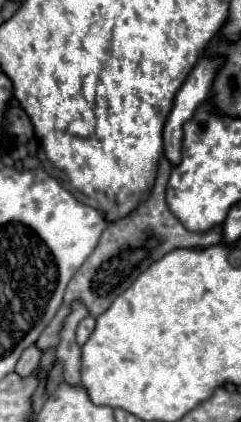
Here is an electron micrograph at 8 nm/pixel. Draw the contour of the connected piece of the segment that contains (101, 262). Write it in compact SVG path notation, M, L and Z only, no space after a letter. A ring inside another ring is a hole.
M162 158L160 166L158 166L156 184L154 184L148 200L142 202L128 218L122 218L104 230L94 252L88 256L88 260L80 266L80 270L70 280L66 294L64 294L64 302L62 302L60 310L56 312L54 320L40 334L36 346L42 352L46 352L50 348L58 348L64 320L72 312L72 304L76 300L80 300L90 310L90 314L96 318L112 304L112 300L116 296L120 296L124 290L130 288L130 284L140 276L142 270L148 270L150 264L164 258L168 252L172 252L176 248L208 248L212 244L222 242L222 226L210 228L208 232L190 232L176 220L176 216L172 216L172 212L166 206L166 184L168 184L170 170L172 168L170 168L168 160Z

